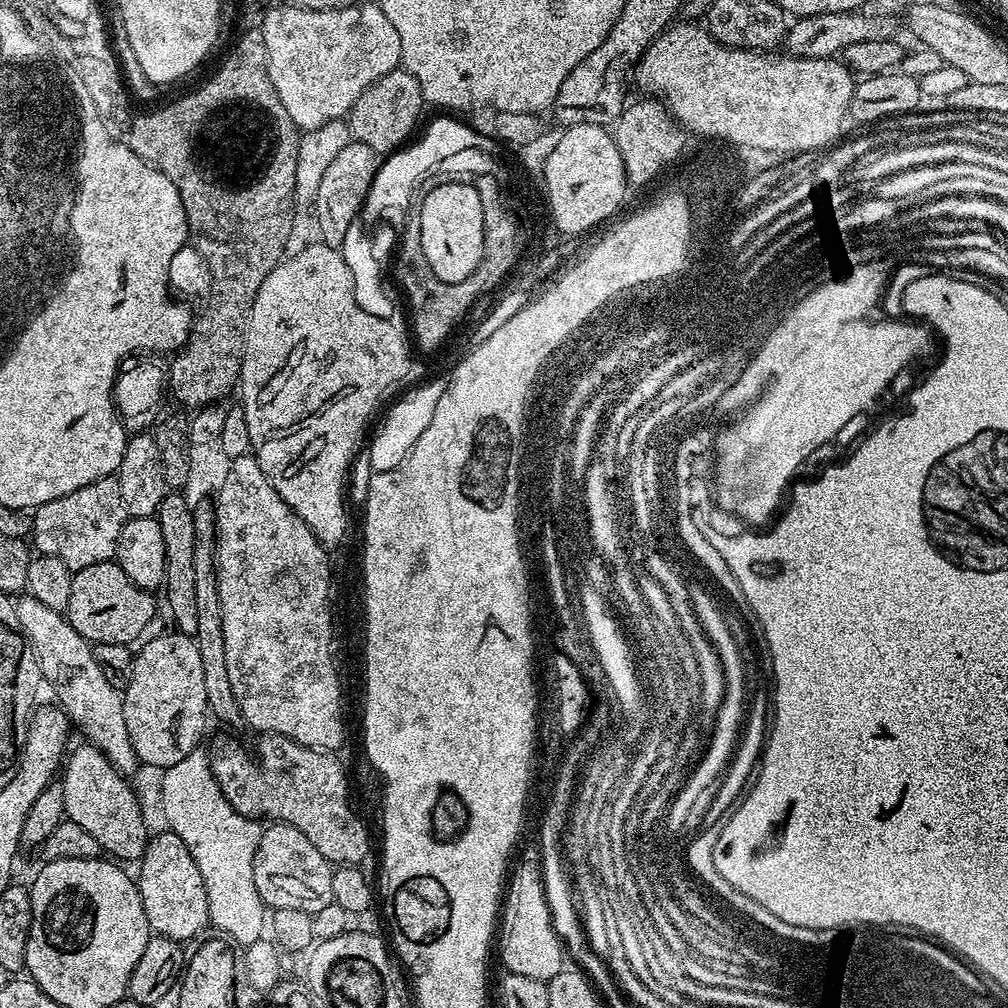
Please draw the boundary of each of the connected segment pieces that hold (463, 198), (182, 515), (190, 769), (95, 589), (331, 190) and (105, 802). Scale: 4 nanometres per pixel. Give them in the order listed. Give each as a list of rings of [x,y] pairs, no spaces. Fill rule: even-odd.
[[[471,183],[440,184],[432,188],[418,204],[420,210],[420,233],[422,234],[422,254],[426,254],[426,262],[430,270],[442,282],[459,284],[475,274],[475,267],[482,261],[483,238],[486,235],[486,217],[482,208],[482,198]]]
[[[184,494],[165,495],[164,501],[155,514],[158,526],[162,526],[162,542],[166,542],[166,570],[162,593],[168,599],[172,620],[177,629],[185,636],[195,637],[198,630],[198,602],[194,583],[194,518],[193,505],[188,504]]]
[[[197,750],[182,758],[182,762],[174,762],[174,766],[163,769],[161,776],[164,777],[160,780],[160,808],[168,819],[167,827],[174,834],[178,834],[182,842],[186,842],[194,862],[198,862],[198,870],[202,870],[211,927],[216,927],[220,931],[217,933],[223,934],[229,941],[247,946],[250,942],[261,939],[266,932],[266,906],[258,894],[258,886],[254,886],[254,854],[258,850],[264,828],[259,819],[243,816],[225,798],[208,757],[207,751]]]
[[[107,560],[72,573],[66,615],[70,626],[93,645],[131,645],[132,640],[139,641],[145,635],[148,623],[156,616],[156,600],[152,596],[155,595],[149,589],[130,582],[119,564]]]
[[[355,142],[342,146],[341,152],[330,162],[322,183],[318,185],[318,194],[314,201],[316,224],[320,227],[319,239],[324,244],[341,249],[346,230],[349,229],[350,222],[361,215],[364,199],[367,198],[379,169],[378,153],[370,150],[370,146]]]
[[[84,742],[81,745],[81,748],[71,749],[62,765],[64,815],[78,822],[78,826],[82,826],[82,830],[98,842],[101,853],[107,854],[113,861],[139,861],[148,845],[150,831],[144,825],[144,812],[128,785],[129,781],[93,744]]]

